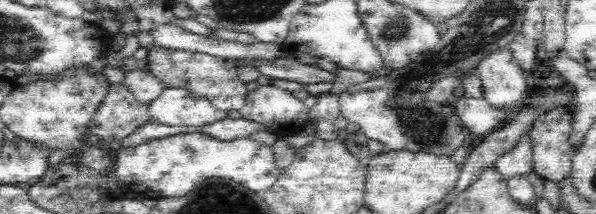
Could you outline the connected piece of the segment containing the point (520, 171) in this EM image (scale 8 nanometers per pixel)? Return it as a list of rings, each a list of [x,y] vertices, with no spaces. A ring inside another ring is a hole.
[[[531,130],[525,132],[519,142],[509,150],[505,152],[497,164],[495,164],[495,170],[505,178],[515,178],[515,176],[527,176],[533,172],[533,144],[531,144]]]

